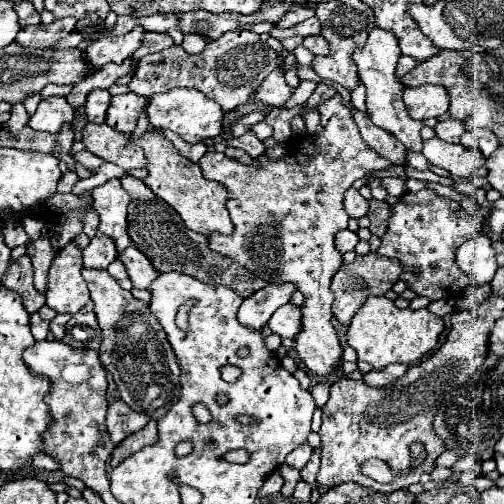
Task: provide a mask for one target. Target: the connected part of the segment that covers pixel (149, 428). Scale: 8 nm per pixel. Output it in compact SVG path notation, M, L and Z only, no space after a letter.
M150 420L142 430L134 432L132 436L128 436L122 444L118 444L112 452L110 458L110 466L118 466L124 458L136 454L138 450L142 450L144 446L152 446L158 442L158 430L156 430L156 422Z

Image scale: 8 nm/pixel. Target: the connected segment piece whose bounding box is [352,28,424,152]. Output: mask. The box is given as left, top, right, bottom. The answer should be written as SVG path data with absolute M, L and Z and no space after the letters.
M374 28L364 44L364 48L356 50L352 54L352 60L358 66L358 74L362 84L366 86L368 98L366 98L366 106L368 106L368 114L372 118L372 122L376 126L380 126L382 130L386 130L388 134L392 134L398 142L402 142L406 146L406 150L410 152L420 152L422 150L422 138L420 138L420 130L424 126L424 122L420 120L412 120L408 110L404 108L404 100L402 100L402 82L400 78L396 78L396 62L400 58L400 48L398 48L398 40L392 32L382 30L382 28Z

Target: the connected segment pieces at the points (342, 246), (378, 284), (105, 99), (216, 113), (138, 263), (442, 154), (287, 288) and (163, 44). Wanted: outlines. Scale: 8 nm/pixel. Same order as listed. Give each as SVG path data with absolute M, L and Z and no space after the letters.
M342 230L336 234L336 250L346 254L350 250L354 250L354 246L360 242L358 234L356 232L350 232L350 230Z
M370 252L366 256L356 256L356 260L352 264L342 266L332 278L332 292L336 296L336 300L332 304L332 314L338 318L338 322L350 324L352 316L366 302L366 298L384 296L394 286L394 282L400 280L402 272L404 272L404 266L400 262L396 262L396 258L384 258L374 252Z
M94 90L92 94L88 94L86 106L84 106L88 122L106 122L106 112L108 112L110 100L112 100L112 96L108 90Z
M172 88L164 94L154 94L148 104L148 122L154 128L168 128L176 132L186 142L200 142L203 139L213 138L223 133L222 108L208 100L206 94L200 90L188 90L188 88Z
M128 246L122 254L118 254L118 260L124 262L134 288L150 290L150 284L160 276L160 272L150 264L150 260L136 246Z
M440 138L426 140L422 154L428 158L430 164L446 168L452 176L458 178L470 178L474 176L476 168L486 164L480 150L472 150L462 144L446 144Z
M268 284L266 288L258 290L254 294L254 300L252 298L246 298L238 310L238 320L244 324L244 326L250 326L250 328L256 328L260 330L262 324L268 322L268 318L274 314L276 308L280 308L282 304L290 302L290 296L292 292L296 290L296 286L292 284Z
M148 32L146 34L146 40L144 40L144 44L142 44L142 48L138 48L132 56L136 58L136 60L140 60L142 56L146 56L146 54L154 54L154 52L158 52L158 50L164 50L164 48L170 48L174 44L174 40L168 36L168 34L164 34L164 32Z

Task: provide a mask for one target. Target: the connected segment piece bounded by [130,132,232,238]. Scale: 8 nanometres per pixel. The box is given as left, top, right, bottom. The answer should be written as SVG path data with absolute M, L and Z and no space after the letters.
M146 132L140 140L134 140L134 138L130 138L130 140L136 142L148 158L148 178L144 180L144 184L156 196L160 196L166 204L170 204L182 216L182 220L186 222L186 226L190 230L200 232L206 238L210 238L214 232L232 234L232 222L230 222L230 216L226 210L228 194L220 182L206 180L202 176L200 166L190 162L188 158L184 158L170 140L162 138L162 134Z

